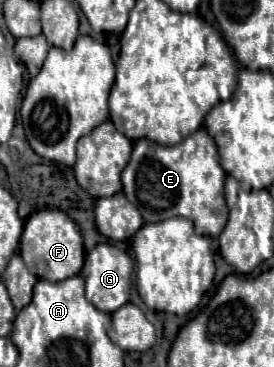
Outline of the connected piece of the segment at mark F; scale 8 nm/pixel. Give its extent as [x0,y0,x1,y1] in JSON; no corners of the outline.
[20,210,84,282]

